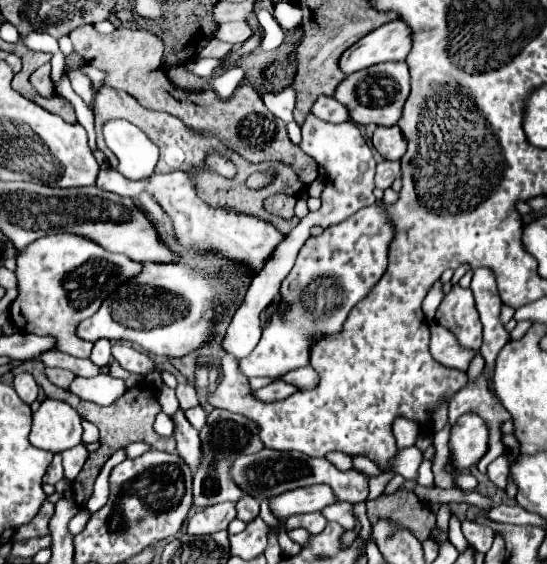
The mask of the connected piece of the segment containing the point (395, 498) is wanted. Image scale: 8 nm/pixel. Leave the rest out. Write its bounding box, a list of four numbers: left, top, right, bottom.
[366,491,436,541]

